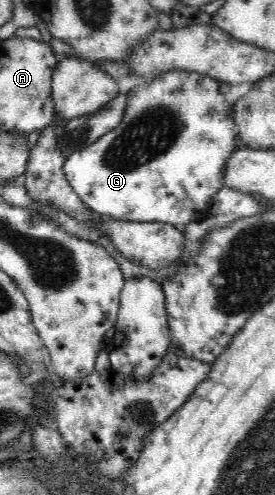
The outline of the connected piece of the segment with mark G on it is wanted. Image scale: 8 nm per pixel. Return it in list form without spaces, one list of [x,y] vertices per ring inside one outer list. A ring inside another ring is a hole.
[[[173,70],[163,72],[158,75],[146,88],[135,87],[128,92],[127,107],[123,111],[123,119],[117,129],[105,133],[101,139],[91,143],[87,147],[81,148],[77,152],[71,153],[64,161],[64,174],[71,188],[78,193],[78,197],[95,214],[103,217],[111,217],[120,221],[145,222],[145,223],[165,223],[185,228],[189,223],[202,221],[209,213],[212,200],[218,192],[225,187],[223,185],[223,175],[225,175],[225,165],[229,161],[231,154],[236,151],[235,136],[237,135],[236,123],[233,119],[233,108],[219,92],[219,81],[208,75],[197,71]]]

